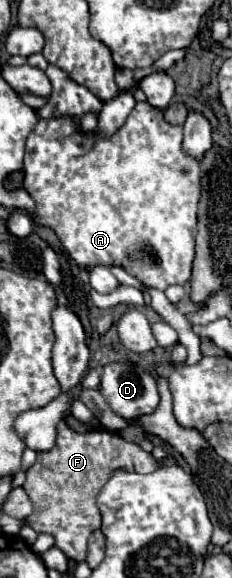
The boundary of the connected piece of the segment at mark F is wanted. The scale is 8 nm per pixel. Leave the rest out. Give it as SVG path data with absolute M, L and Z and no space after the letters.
M61 421L57 425L55 447L45 453L37 453L37 461L29 467L27 481L23 483L23 489L33 501L33 513L27 517L27 525L37 533L53 535L55 545L69 559L83 561L89 535L101 527L101 513L95 499L111 473L117 469L153 473L157 467L159 463L151 453L145 453L139 445L125 441L117 433L103 429L77 433Z

